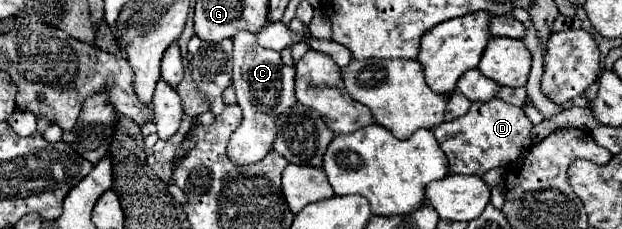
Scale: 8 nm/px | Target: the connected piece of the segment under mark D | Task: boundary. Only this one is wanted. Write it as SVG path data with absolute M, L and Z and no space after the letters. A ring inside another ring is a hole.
M492 99L488 103L472 103L466 115L450 123L440 123L434 129L434 135L448 157L452 173L484 175L490 169L516 161L520 153L532 145L532 123L520 107L502 99Z

